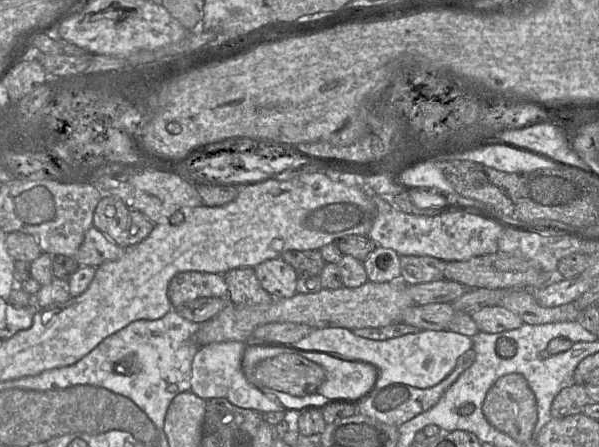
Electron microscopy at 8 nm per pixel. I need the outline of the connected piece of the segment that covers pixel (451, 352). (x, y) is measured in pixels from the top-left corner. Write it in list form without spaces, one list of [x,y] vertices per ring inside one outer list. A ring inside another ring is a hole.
[[[346,328],[313,329],[312,332],[294,344],[280,344],[280,347],[296,348],[329,355],[343,361],[370,362],[379,371],[376,386],[382,391],[390,384],[405,384],[419,389],[431,388],[445,379],[455,368],[458,358],[472,349],[472,338],[449,330],[422,330],[416,334],[376,341],[354,335]]]

